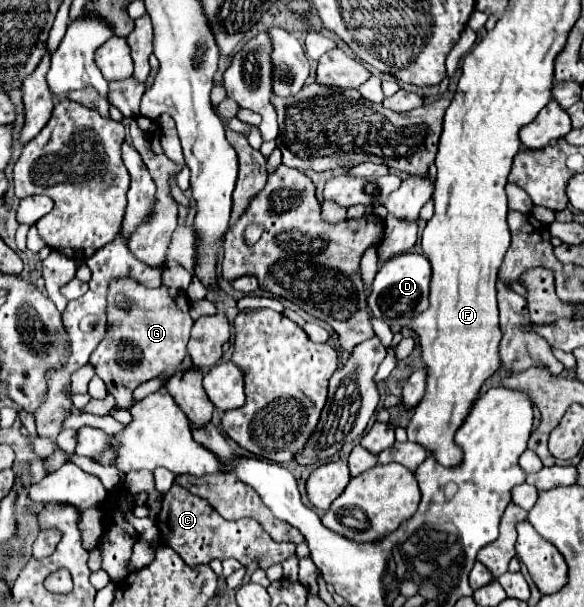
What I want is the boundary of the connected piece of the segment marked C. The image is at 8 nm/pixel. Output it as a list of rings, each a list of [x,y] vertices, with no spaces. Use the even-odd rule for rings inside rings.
[[[172,485],[170,491],[162,497],[162,509],[158,513],[156,525],[160,529],[162,541],[174,547],[174,551],[178,551],[178,555],[190,567],[208,563],[212,559],[234,557],[244,567],[248,567],[252,561],[258,561],[260,569],[268,569],[270,565],[282,563],[292,557],[296,549],[294,543],[276,543],[274,539],[270,539],[270,535],[254,519],[226,521],[218,517],[204,499],[198,499],[196,495],[178,485]]]

